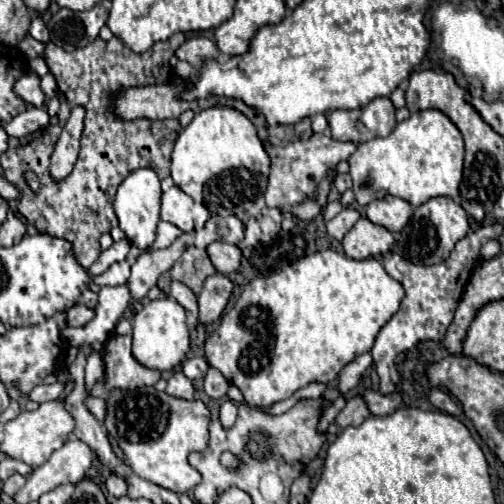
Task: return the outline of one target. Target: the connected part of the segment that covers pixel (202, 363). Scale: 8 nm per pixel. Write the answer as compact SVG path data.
M192 357L192 359L186 359L186 361L182 363L182 373L184 373L190 381L194 381L194 379L204 379L206 373L208 373L208 369L210 369L210 365L208 365L206 359L202 359L202 357Z

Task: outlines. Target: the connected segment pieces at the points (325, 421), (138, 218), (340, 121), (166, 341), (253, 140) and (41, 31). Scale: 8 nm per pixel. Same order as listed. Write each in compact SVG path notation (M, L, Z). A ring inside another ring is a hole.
M340 396L331 406L325 409L320 417L318 431L326 433L330 423L335 419L339 411L346 405L346 399Z
M152 169L132 171L132 175L128 175L124 179L124 183L120 183L120 187L118 187L118 193L114 199L116 217L118 217L120 227L126 233L126 237L140 249L150 247L156 237L156 223L160 221L160 195L162 195L160 179L158 179L156 171L152 171Z
M376 97L362 109L332 111L326 115L330 133L336 141L364 143L372 137L386 137L396 125L394 105L388 97Z
M162 297L156 301L148 301L142 307L138 307L136 315L132 317L134 327L134 341L132 341L132 355L150 369L168 371L180 365L186 359L186 353L190 349L188 341L188 327L186 327L186 313L180 303L174 299Z
M210 107L194 115L192 123L180 131L170 163L174 183L196 203L204 203L214 215L242 215L252 201L266 191L270 159L254 125L240 111L230 107Z
M36 17L34 21L32 21L32 25L30 25L30 35L34 37L34 39L38 39L38 41L48 41L48 27L46 27L46 23L42 21L42 17Z

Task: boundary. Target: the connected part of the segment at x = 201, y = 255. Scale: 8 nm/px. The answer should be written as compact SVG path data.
M188 247L182 253L182 257L174 263L174 267L161 275L157 286L166 295L169 295L172 279L178 279L178 281L186 283L194 293L200 293L204 279L214 273L216 273L216 269L212 267L206 251L196 249L196 247Z

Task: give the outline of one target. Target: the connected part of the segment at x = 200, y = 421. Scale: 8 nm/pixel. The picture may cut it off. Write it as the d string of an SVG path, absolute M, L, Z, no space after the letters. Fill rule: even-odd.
M154 387L110 391L106 399L106 433L122 449L130 469L174 493L190 493L200 483L200 473L190 467L188 453L208 447L208 423L210 411L202 401L178 399Z

